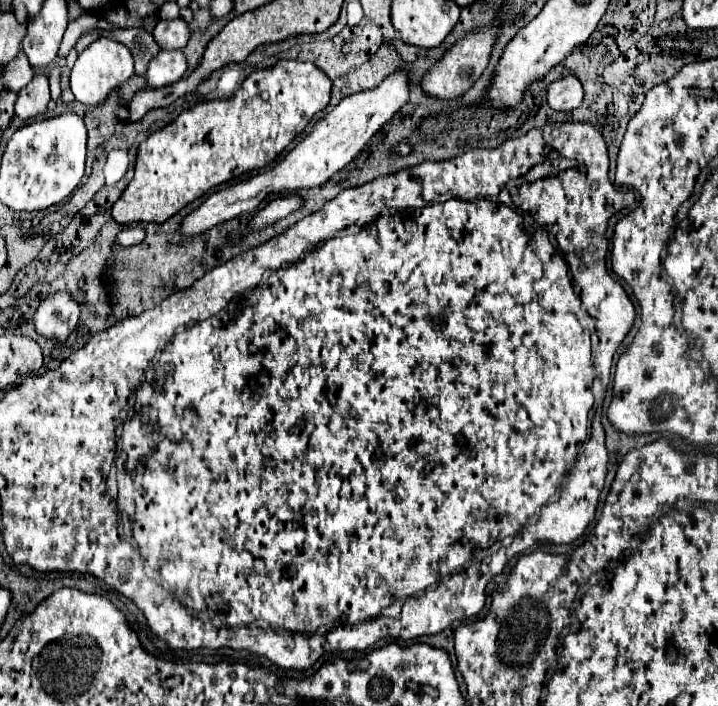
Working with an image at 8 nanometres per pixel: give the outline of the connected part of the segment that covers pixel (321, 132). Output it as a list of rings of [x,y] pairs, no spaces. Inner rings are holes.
[[[397,71],[397,75],[389,75],[389,79],[383,79],[383,83],[377,85],[375,89],[367,89],[343,97],[339,105],[333,111],[329,111],[323,119],[319,119],[313,131],[295,149],[291,149],[287,157],[281,163],[277,163],[273,169],[267,169],[265,173],[259,173],[241,183],[211,193],[201,207],[197,207],[191,215],[185,217],[181,225],[183,235],[199,235],[215,227],[217,223],[239,217],[241,213],[255,211],[271,193],[311,189],[323,185],[347,163],[351,163],[355,155],[363,151],[367,141],[405,105],[407,95],[409,95],[409,73]]]

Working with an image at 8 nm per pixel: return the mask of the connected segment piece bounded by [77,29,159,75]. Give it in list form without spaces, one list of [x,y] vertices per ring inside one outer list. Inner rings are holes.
[[[103,29],[101,33],[91,33],[91,35],[83,35],[77,43],[77,51],[85,49],[89,43],[93,43],[97,37],[111,37],[115,41],[125,43],[133,57],[135,57],[135,73],[137,75],[145,75],[147,71],[147,61],[153,59],[153,55],[157,55],[159,47],[155,43],[155,39],[151,37],[149,31],[145,29]]]

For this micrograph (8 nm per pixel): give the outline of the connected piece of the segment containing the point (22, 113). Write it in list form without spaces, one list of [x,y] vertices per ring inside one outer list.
[[[35,75],[29,85],[25,85],[17,93],[17,103],[15,103],[15,115],[21,117],[23,121],[29,121],[37,115],[43,115],[47,111],[49,103],[49,81],[45,75]]]

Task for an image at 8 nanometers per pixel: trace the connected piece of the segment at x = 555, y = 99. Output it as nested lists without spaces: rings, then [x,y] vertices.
[[[575,75],[559,77],[547,87],[547,103],[555,111],[573,111],[583,101],[583,87]]]

